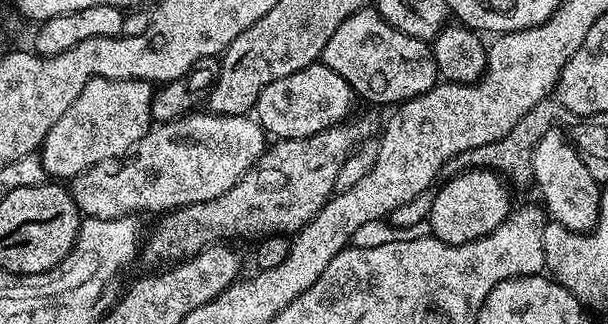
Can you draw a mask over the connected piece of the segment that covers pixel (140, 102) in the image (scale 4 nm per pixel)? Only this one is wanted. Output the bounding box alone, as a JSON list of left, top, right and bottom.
[38,78,153,182]

